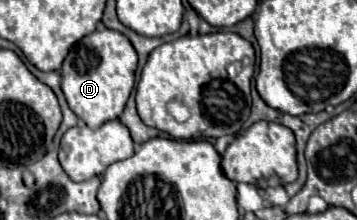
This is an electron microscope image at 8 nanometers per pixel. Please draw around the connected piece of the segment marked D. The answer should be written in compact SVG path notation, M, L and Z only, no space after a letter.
M102 28L84 36L74 48L70 48L62 62L62 92L70 110L86 122L88 128L98 128L108 120L116 120L134 88L134 72L138 56L134 46L120 32Z

